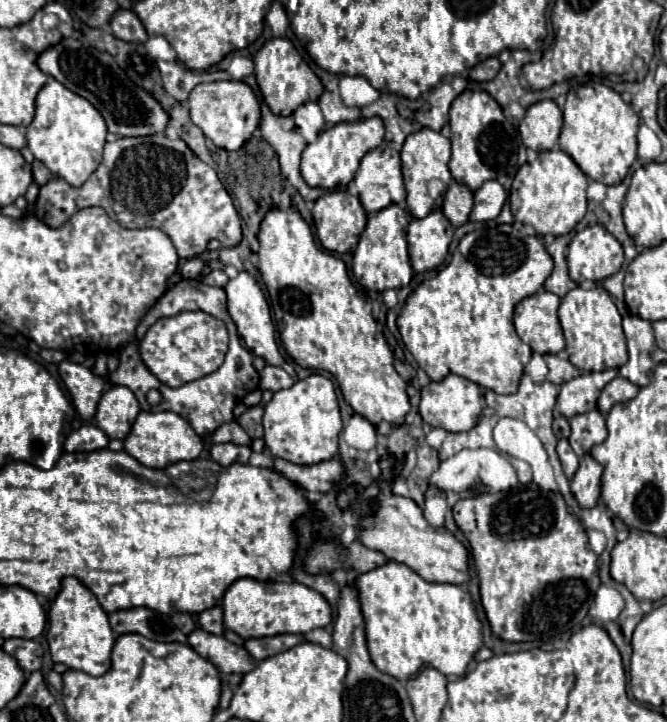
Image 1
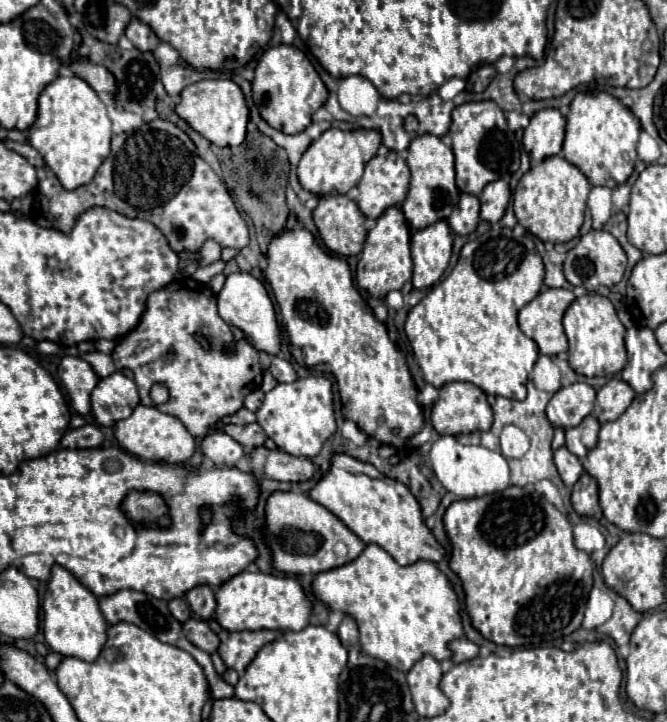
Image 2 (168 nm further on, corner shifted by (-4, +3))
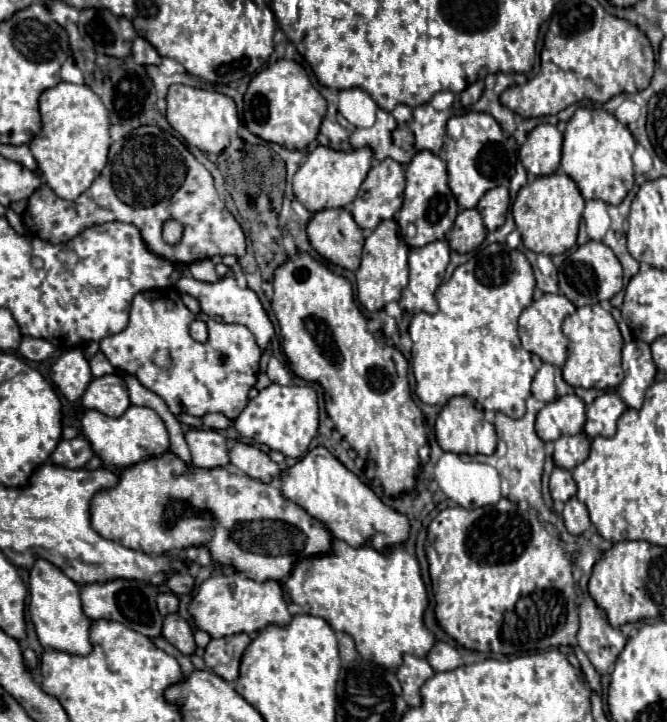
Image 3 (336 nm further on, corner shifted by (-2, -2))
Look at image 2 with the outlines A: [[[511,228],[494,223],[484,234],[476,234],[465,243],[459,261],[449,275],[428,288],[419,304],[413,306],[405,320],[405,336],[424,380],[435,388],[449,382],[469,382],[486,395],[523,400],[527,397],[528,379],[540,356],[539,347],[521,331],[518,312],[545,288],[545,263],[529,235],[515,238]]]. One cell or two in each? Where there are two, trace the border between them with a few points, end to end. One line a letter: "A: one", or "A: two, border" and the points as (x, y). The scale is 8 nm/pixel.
A: one

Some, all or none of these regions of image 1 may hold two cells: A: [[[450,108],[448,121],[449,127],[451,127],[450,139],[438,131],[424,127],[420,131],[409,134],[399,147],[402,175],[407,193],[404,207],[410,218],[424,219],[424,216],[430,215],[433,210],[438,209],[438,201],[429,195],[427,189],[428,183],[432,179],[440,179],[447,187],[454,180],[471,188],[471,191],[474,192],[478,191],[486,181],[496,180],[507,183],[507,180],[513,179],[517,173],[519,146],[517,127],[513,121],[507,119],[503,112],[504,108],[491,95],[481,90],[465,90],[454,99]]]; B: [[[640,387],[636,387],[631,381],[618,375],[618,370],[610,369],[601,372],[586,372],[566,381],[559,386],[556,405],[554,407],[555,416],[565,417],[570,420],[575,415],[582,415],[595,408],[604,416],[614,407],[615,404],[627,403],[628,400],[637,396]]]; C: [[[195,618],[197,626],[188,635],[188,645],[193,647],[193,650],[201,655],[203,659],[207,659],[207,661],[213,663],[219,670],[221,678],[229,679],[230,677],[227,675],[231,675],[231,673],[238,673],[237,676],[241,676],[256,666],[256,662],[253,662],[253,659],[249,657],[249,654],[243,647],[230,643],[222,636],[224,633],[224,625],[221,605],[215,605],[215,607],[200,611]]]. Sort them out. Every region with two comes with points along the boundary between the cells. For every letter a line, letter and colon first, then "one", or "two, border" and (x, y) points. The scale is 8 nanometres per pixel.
A: two, border (450, 139), (450, 157), (447, 165), (452, 179)
B: two, border (617, 375), (598, 394), (596, 407)
C: two, border (197, 625), (213, 634), (221, 635)

